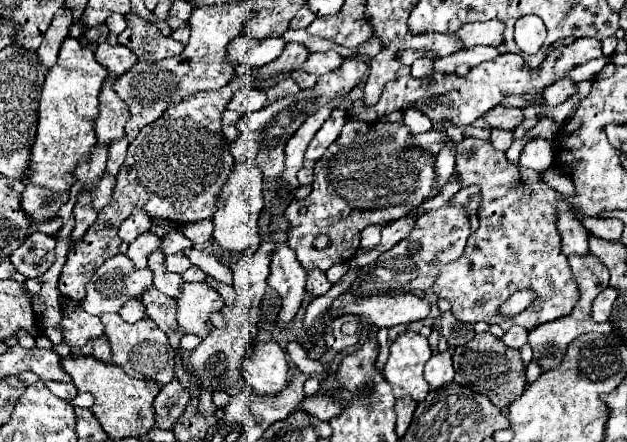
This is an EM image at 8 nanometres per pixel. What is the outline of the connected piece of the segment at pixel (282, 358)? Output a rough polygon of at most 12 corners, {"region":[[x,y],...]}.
{"region":[[254,342],[242,368],[259,394],[287,386],[287,356],[277,342]]}

